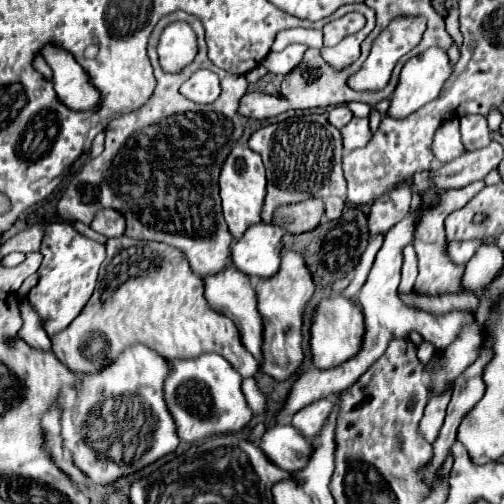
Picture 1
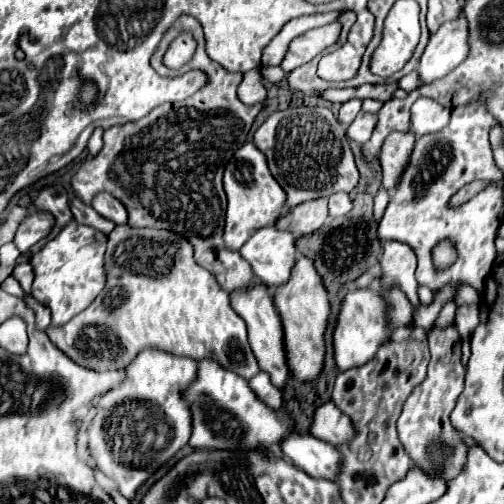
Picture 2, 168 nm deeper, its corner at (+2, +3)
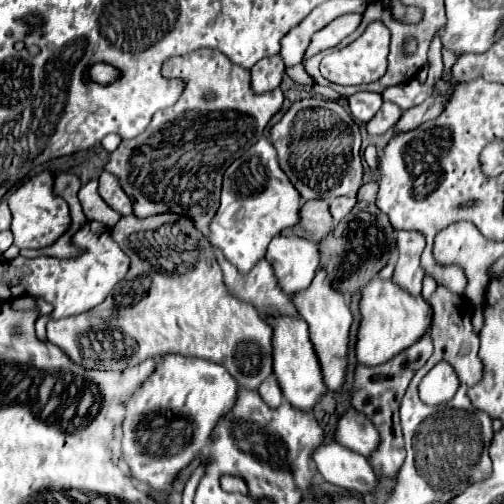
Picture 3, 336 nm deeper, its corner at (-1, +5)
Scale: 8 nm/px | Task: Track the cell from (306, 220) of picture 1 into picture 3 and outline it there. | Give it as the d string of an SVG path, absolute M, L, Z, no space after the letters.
M313 199L301 207L301 223L295 225L289 233L319 243L331 229L333 217L329 213L329 203L325 199Z

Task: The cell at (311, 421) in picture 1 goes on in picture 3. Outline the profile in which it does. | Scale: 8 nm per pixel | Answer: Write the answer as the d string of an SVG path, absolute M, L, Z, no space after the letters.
M349 409L339 419L335 435L337 435L339 445L343 445L363 457L369 457L379 447L379 431L363 413L359 413L355 409Z

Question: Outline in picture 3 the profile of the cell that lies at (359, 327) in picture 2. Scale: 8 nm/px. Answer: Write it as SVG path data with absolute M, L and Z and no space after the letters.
M373 279L363 289L361 313L363 321L357 335L357 359L363 365L379 365L393 359L397 353L429 333L433 323L433 309L421 295L411 295L397 283L383 279Z

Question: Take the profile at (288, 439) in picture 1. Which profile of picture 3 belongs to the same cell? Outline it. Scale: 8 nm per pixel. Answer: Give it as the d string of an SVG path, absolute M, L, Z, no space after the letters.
M327 443L313 451L313 461L319 475L347 491L355 493L375 493L379 487L379 477L373 471L367 457L357 455L339 443Z

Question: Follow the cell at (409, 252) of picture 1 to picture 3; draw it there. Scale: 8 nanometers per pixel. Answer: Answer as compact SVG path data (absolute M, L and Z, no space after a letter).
M399 231L397 233L397 249L399 249L399 261L395 265L393 281L407 287L411 295L421 293L421 281L423 281L423 267L419 263L419 257L425 247L425 237L419 231Z

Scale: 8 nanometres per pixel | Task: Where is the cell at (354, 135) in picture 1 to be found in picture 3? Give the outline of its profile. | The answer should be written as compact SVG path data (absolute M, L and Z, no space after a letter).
M385 101L383 107L379 109L379 113L375 115L375 119L371 119L371 123L367 123L367 131L377 135L377 133L385 133L387 129L395 127L395 123L399 121L399 117L403 115L403 109L397 107L391 101Z

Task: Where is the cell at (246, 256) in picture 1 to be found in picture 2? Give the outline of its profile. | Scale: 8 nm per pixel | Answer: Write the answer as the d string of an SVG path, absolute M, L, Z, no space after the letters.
M274 225L262 227L244 243L240 255L266 287L278 287L288 281L292 263L296 263L294 235Z

